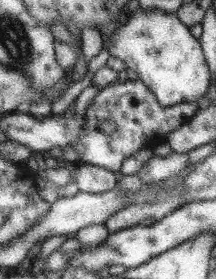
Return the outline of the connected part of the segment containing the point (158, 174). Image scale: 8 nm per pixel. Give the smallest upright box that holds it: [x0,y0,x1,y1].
[137,151,189,184]

